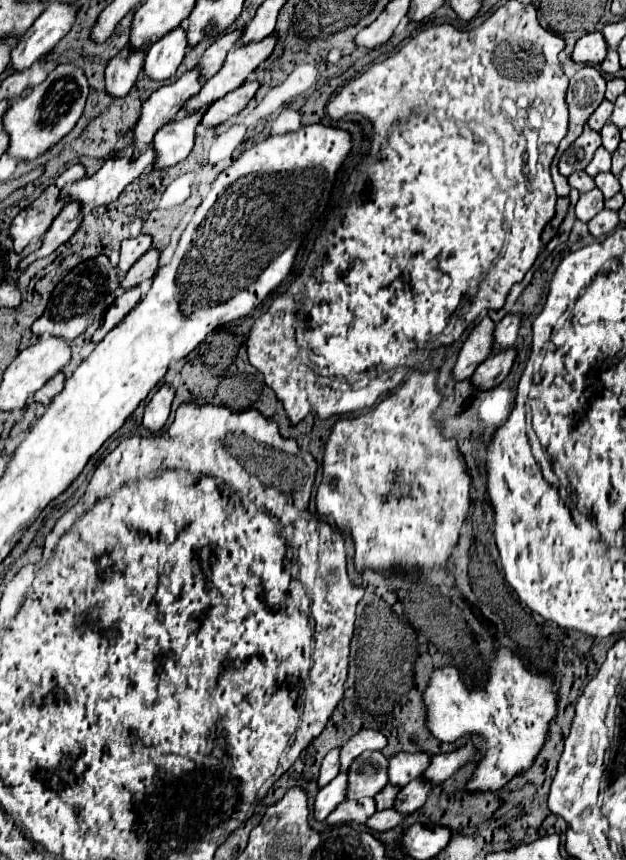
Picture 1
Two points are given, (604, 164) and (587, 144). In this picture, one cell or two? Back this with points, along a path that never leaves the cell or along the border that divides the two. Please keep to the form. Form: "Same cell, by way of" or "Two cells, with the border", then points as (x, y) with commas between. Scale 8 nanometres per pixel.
Two cells, with the border (585, 171), (585, 168), (587, 168), (587, 166), (590, 164), (590, 161), (593, 159), (595, 152), (602, 145)

